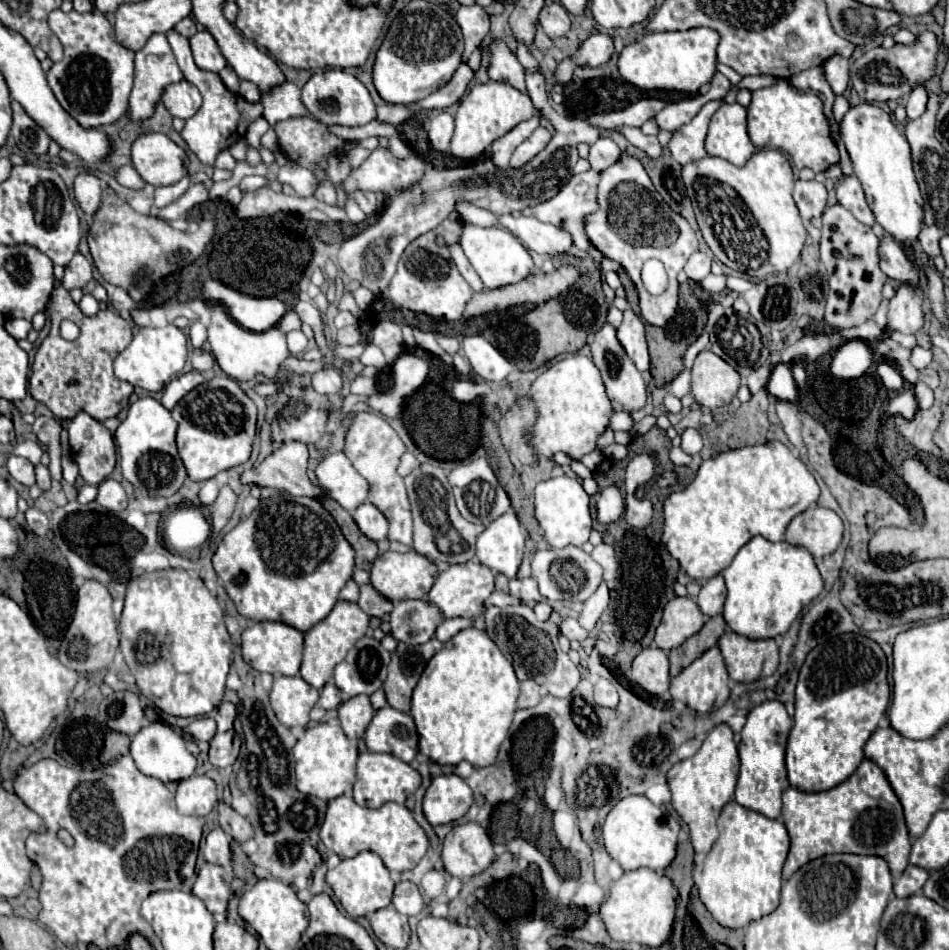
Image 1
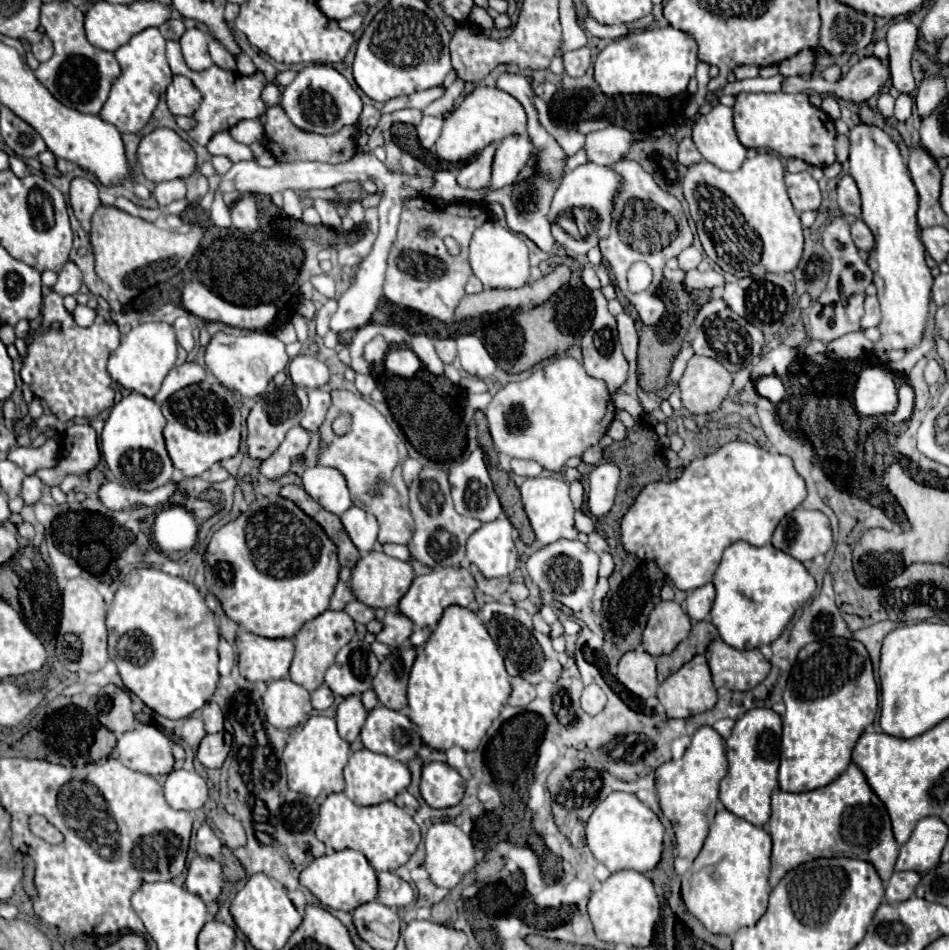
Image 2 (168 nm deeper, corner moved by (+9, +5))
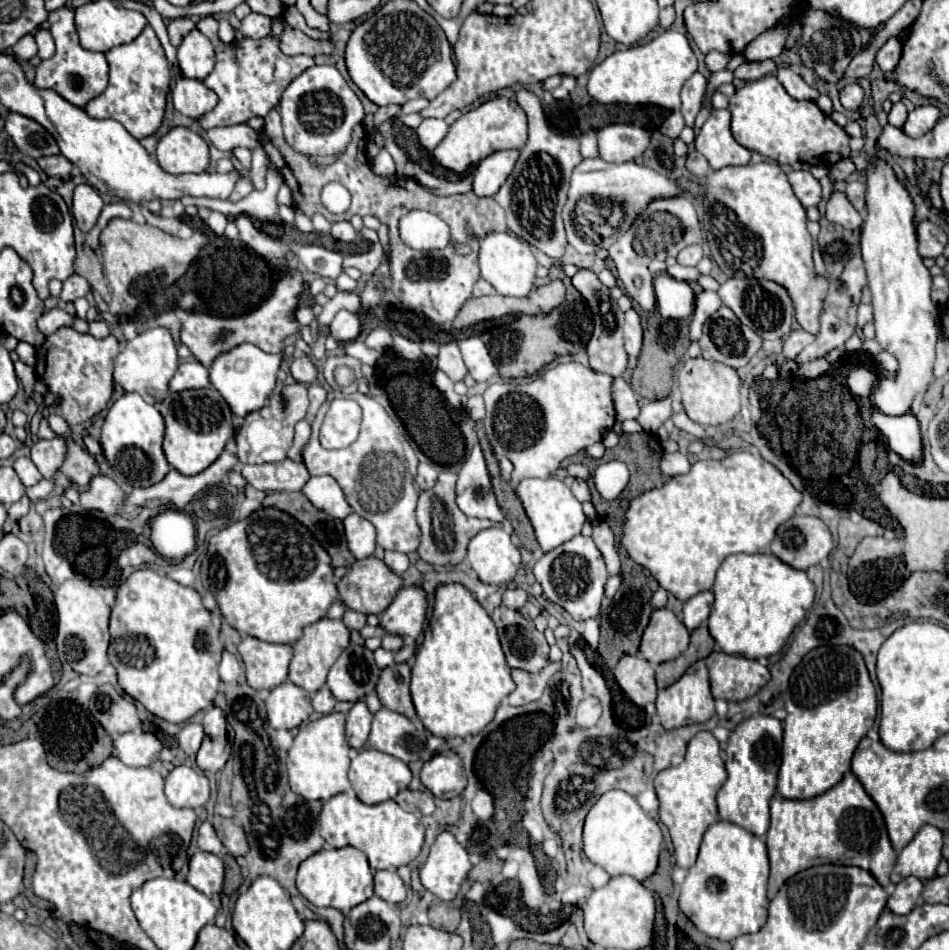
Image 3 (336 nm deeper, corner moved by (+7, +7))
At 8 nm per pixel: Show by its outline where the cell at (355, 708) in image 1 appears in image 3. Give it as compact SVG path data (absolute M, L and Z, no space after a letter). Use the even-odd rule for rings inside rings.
M356 701L346 715L346 737L354 749L360 749L370 733L372 713L368 711L364 701Z

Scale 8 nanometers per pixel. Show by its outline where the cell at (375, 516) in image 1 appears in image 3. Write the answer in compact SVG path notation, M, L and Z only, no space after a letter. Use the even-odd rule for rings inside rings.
M350 513L344 519L344 529L346 529L348 547L356 559L366 559L374 553L376 529L368 519L360 517L358 513Z

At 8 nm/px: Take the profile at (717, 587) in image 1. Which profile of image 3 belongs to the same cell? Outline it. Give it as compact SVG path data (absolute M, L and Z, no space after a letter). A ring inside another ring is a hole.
M702 591L702 593L690 597L684 603L684 613L682 613L684 615L684 625L690 631L708 621L708 615L710 615L710 609L712 609L712 601L714 601L712 591Z

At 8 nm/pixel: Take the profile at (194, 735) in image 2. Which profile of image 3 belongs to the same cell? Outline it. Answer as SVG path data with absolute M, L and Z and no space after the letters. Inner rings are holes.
M186 723L184 727L182 727L182 731L180 731L180 735L178 735L178 745L184 749L184 753L188 755L188 757L194 757L196 753L198 753L198 749L200 749L200 743L202 743L202 739L204 739L204 729L202 729L202 725L200 723Z

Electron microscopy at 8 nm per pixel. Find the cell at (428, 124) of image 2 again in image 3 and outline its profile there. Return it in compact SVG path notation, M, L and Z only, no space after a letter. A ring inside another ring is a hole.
M424 119L420 123L420 127L416 129L418 133L418 139L420 143L428 149L428 151L434 151L436 145L446 137L448 133L448 125L444 119Z

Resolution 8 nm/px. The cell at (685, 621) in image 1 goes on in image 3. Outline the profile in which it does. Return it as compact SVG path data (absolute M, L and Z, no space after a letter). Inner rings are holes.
M662 607L650 617L650 623L642 635L640 655L652 665L658 665L678 657L688 647L688 639L690 631L676 617L676 613Z

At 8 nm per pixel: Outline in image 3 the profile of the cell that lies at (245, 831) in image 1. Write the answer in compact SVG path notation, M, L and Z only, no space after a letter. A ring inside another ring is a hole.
M216 815L212 823L214 823L214 829L216 829L220 841L224 843L224 847L228 849L228 853L232 857L246 855L248 841L246 841L246 835L244 835L244 831L242 831L242 827L238 823L234 823L228 817L220 817L220 815Z

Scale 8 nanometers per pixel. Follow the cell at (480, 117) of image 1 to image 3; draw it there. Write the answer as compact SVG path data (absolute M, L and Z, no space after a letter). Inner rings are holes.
M494 97L484 101L476 109L464 113L458 121L450 125L448 135L434 149L434 159L450 171L466 173L486 155L500 149L522 149L526 143L526 113L522 107L508 97Z

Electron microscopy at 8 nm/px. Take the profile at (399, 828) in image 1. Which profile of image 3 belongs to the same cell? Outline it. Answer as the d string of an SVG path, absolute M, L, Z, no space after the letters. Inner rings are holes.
M338 793L324 803L320 835L330 847L352 845L364 851L374 871L412 863L424 845L424 825L414 813L404 811L396 801L366 805L354 793Z

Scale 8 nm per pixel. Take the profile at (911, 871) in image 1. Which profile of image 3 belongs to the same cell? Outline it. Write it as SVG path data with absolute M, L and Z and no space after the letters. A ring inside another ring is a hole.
M906 877L896 885L894 893L888 897L888 909L894 911L896 915L906 915L916 907L920 893L922 881L918 877Z

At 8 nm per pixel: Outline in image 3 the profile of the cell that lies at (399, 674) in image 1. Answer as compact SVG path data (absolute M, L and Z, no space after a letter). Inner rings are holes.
M394 663L380 673L380 681L376 685L376 693L386 709L398 711L408 719L416 721L416 711L410 699L410 665Z

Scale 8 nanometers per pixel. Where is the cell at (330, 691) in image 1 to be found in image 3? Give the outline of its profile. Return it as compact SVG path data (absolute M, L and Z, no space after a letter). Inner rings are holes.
M326 685L312 695L312 705L318 713L332 713L334 703L336 703L336 699L334 699L334 695L330 693L330 689Z

